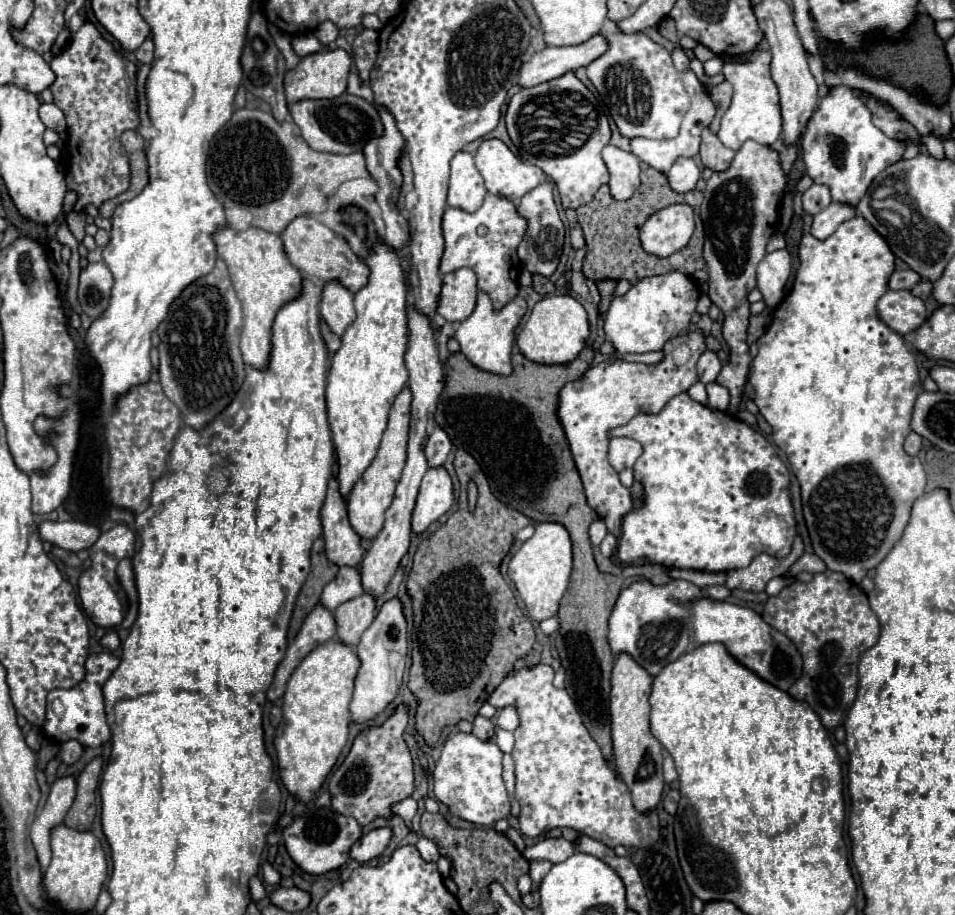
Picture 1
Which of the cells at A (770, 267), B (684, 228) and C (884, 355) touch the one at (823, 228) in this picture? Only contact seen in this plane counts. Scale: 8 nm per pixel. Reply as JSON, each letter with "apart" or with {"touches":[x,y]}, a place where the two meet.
{"A":"apart","B":"apart","C":{"touches":[833,232]}}

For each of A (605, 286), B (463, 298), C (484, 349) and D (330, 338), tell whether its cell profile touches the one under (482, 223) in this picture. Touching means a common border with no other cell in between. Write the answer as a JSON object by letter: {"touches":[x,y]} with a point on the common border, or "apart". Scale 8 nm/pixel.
{"A":"apart","B":{"touches":[468,268]},"C":{"touches":[492,303]},"D":"apart"}

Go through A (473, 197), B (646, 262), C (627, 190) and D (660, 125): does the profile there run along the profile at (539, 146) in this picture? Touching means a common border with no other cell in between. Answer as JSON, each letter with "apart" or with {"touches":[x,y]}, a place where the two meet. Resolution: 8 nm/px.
{"A":"apart","B":{"touches":[592,197]},"C":{"touches":[605,164]},"D":{"touches":[600,100]}}

